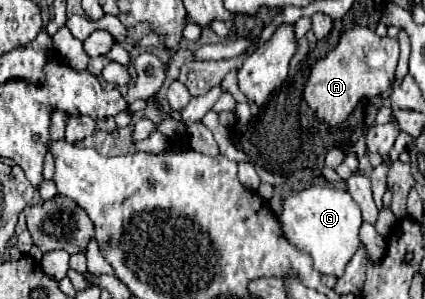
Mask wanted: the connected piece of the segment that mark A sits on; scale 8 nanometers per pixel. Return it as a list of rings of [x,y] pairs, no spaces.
[[[356,25],[344,31],[338,45],[312,65],[304,87],[306,103],[320,121],[328,125],[340,125],[360,103],[360,99],[372,99],[376,95],[384,95],[390,89],[396,73],[398,51],[398,39],[378,37],[368,27]]]

